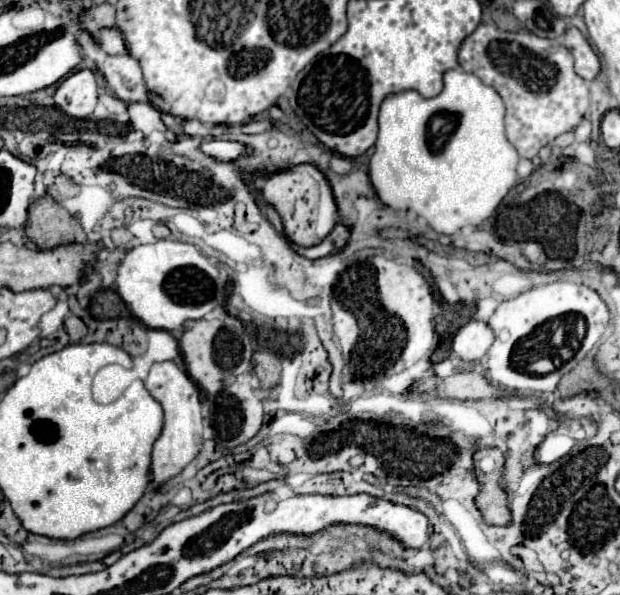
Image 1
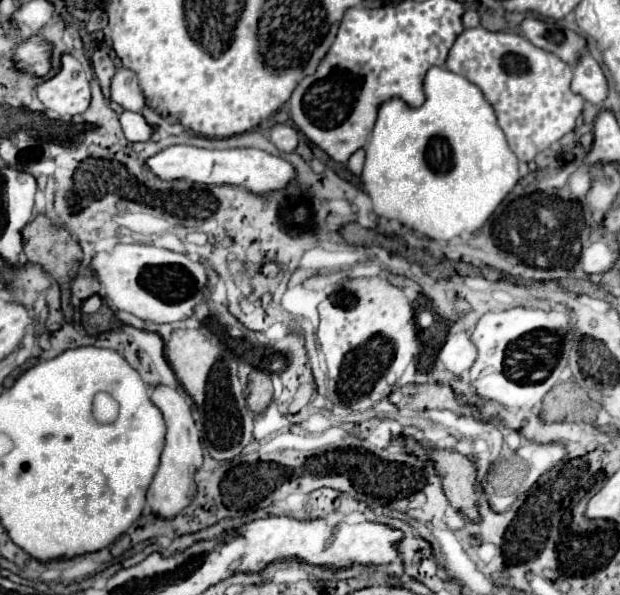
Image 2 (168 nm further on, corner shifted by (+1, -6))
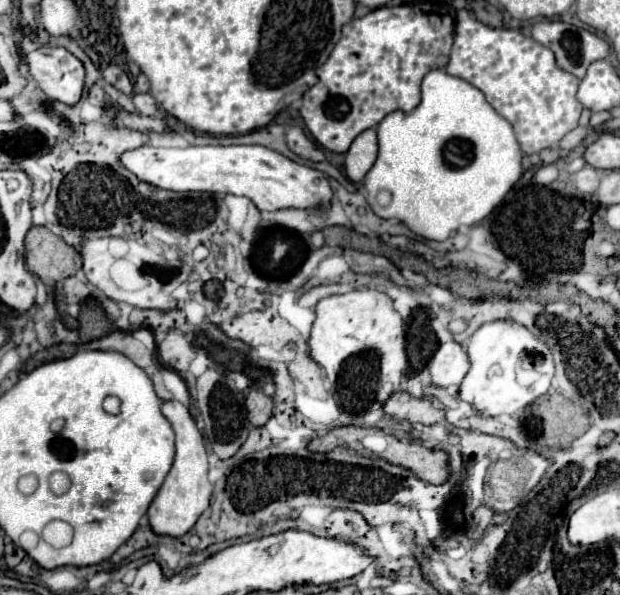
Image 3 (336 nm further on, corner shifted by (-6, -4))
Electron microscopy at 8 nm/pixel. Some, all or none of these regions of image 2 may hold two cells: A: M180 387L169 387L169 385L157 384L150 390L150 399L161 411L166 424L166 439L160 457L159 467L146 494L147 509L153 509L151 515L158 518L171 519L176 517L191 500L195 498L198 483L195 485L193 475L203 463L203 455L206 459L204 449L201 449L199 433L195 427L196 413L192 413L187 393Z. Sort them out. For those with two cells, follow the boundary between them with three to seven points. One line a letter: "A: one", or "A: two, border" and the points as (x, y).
A: one

